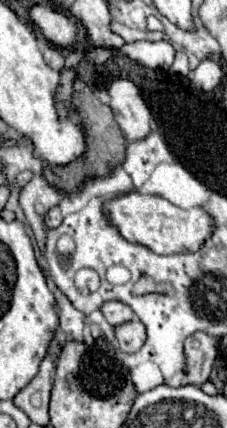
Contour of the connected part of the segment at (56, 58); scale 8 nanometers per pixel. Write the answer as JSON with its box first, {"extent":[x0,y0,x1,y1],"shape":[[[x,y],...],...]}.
{"extent":[44,48,64,70],"shape":[[[44,48],[44,60],[46,60],[46,64],[50,66],[50,68],[54,68],[54,70],[62,70],[62,66],[64,66],[64,58],[62,58],[62,54],[56,50],[56,48]]]}

